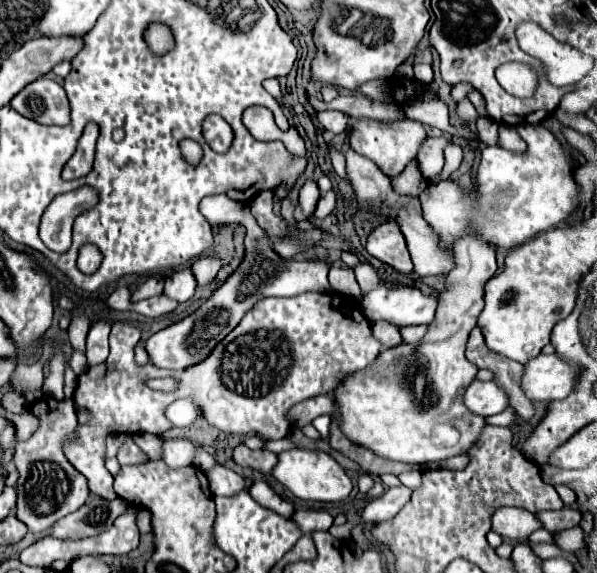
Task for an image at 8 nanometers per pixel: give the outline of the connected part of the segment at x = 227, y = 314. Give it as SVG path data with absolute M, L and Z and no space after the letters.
M211 195L205 197L199 205L201 213L212 226L227 225L231 223L241 223L247 229L245 235L245 255L241 265L223 281L219 289L215 289L205 303L191 313L189 317L181 319L179 323L161 329L159 333L149 337L149 343L145 343L145 349L149 353L149 359L157 367L167 367L167 369L185 369L193 363L203 361L213 347L233 331L239 321L245 317L247 311L251 311L261 299L265 297L291 297L301 291L317 291L317 293L329 293L333 291L331 283L327 281L327 271L329 265L323 261L293 261L293 259L283 259L279 257L273 247L269 235L259 227L259 223L253 219L249 205L239 203L229 199L227 195Z

